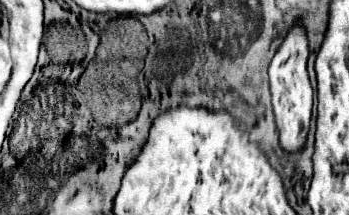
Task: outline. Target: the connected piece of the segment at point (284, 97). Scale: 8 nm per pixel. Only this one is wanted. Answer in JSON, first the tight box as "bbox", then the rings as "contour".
{"bbox":[269,23,313,151],"contour":[[[301,23],[289,29],[287,37],[283,39],[281,47],[277,49],[271,65],[269,65],[269,81],[271,81],[271,95],[273,95],[273,113],[275,123],[279,127],[279,143],[287,151],[297,151],[305,143],[313,107],[313,89],[307,75],[307,57],[309,57],[309,39],[307,31]]]}

